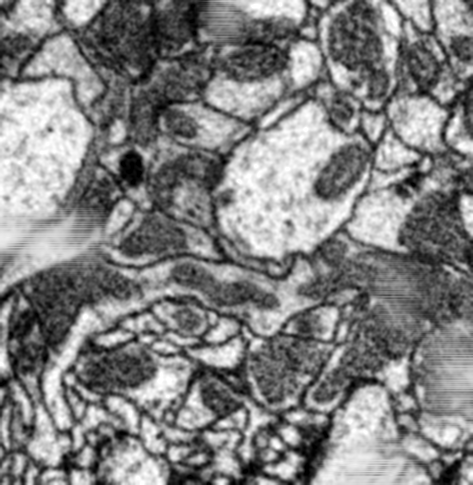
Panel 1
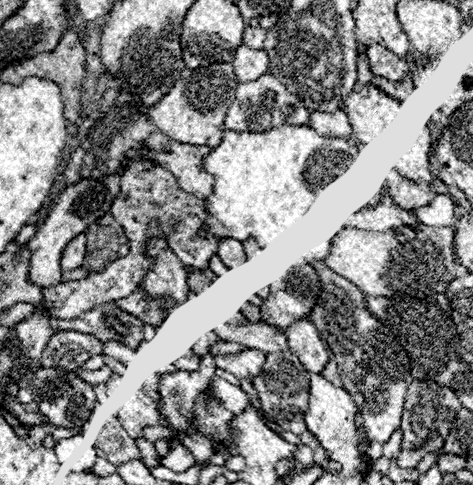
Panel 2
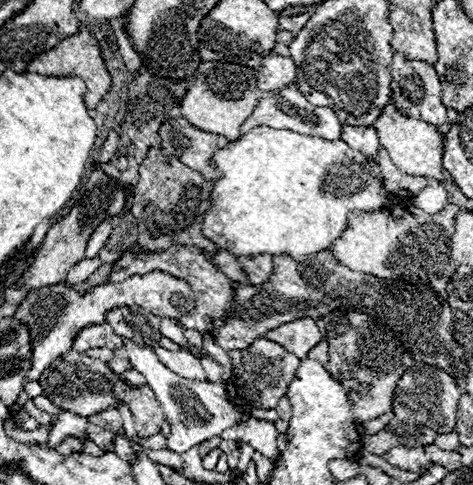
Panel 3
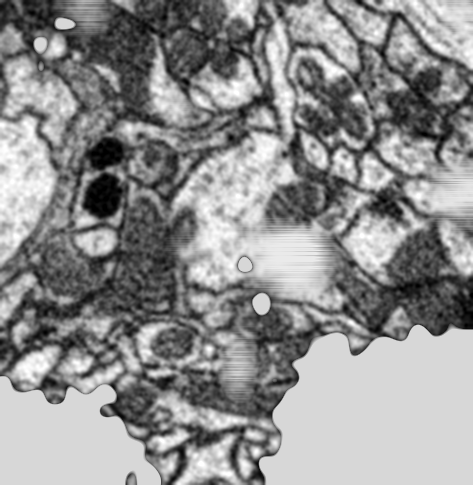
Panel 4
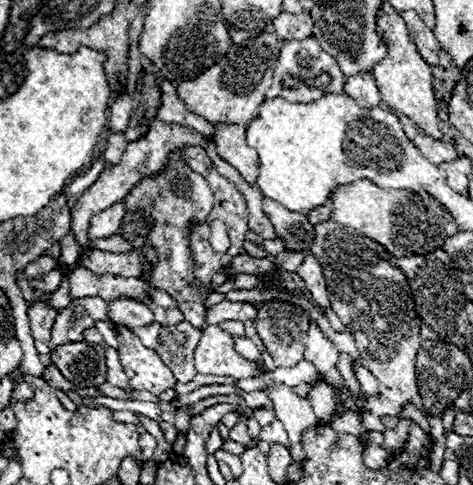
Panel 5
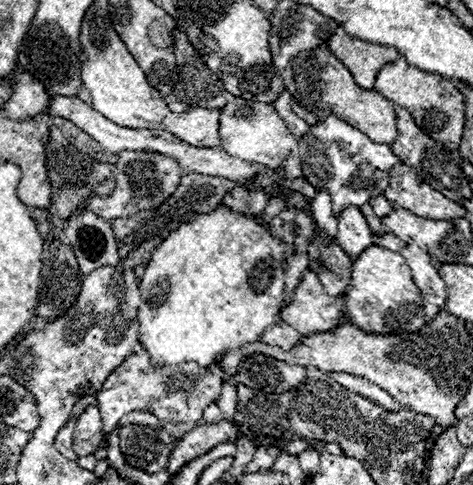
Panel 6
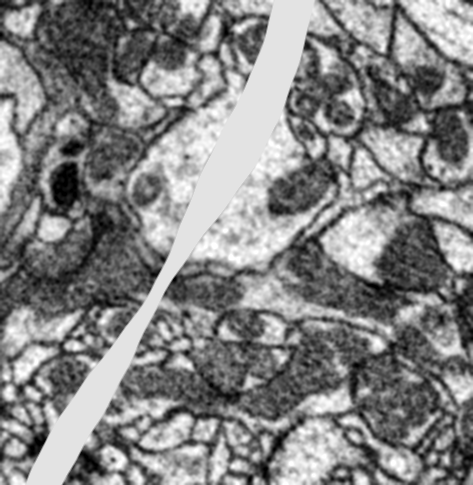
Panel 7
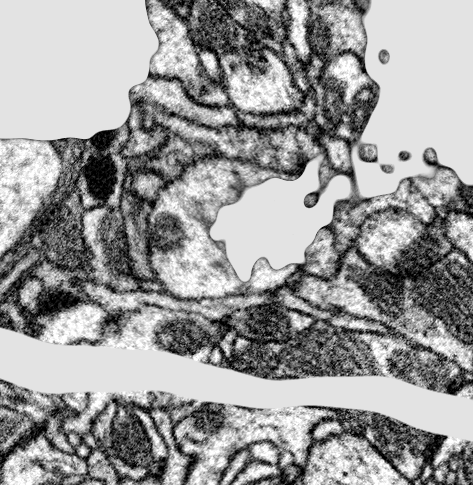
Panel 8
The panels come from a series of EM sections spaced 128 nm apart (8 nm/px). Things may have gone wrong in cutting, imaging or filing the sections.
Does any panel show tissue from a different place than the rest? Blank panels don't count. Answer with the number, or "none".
none

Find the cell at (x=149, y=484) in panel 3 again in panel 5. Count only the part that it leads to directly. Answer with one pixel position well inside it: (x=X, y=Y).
(x=148, y=444)

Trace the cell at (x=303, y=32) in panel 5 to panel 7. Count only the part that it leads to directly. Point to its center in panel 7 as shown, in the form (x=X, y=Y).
(x=212, y=85)

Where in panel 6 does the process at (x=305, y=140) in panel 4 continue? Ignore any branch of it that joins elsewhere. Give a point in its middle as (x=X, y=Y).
(x=323, y=209)

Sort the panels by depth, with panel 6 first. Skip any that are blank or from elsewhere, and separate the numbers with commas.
6, 8, 4, 7, 1, 3, 2, 5

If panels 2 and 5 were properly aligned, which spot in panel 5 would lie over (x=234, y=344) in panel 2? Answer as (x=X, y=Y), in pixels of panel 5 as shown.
(x=236, y=289)

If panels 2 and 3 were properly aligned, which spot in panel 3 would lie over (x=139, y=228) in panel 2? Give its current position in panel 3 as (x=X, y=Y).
(x=156, y=220)

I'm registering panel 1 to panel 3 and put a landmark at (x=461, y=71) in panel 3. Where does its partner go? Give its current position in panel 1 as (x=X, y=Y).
(x=468, y=35)

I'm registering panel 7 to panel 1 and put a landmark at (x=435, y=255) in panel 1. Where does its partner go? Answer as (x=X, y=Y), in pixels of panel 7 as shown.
(x=411, y=280)

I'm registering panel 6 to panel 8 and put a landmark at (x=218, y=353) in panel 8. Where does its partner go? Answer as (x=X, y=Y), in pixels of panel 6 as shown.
(x=213, y=395)

